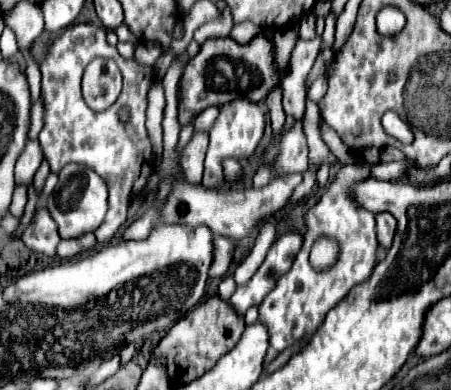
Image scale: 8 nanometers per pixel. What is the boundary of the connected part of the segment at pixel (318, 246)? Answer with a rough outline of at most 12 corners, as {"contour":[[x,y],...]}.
{"contour":[[320,238],[310,252],[316,270],[336,262],[338,246]]}

